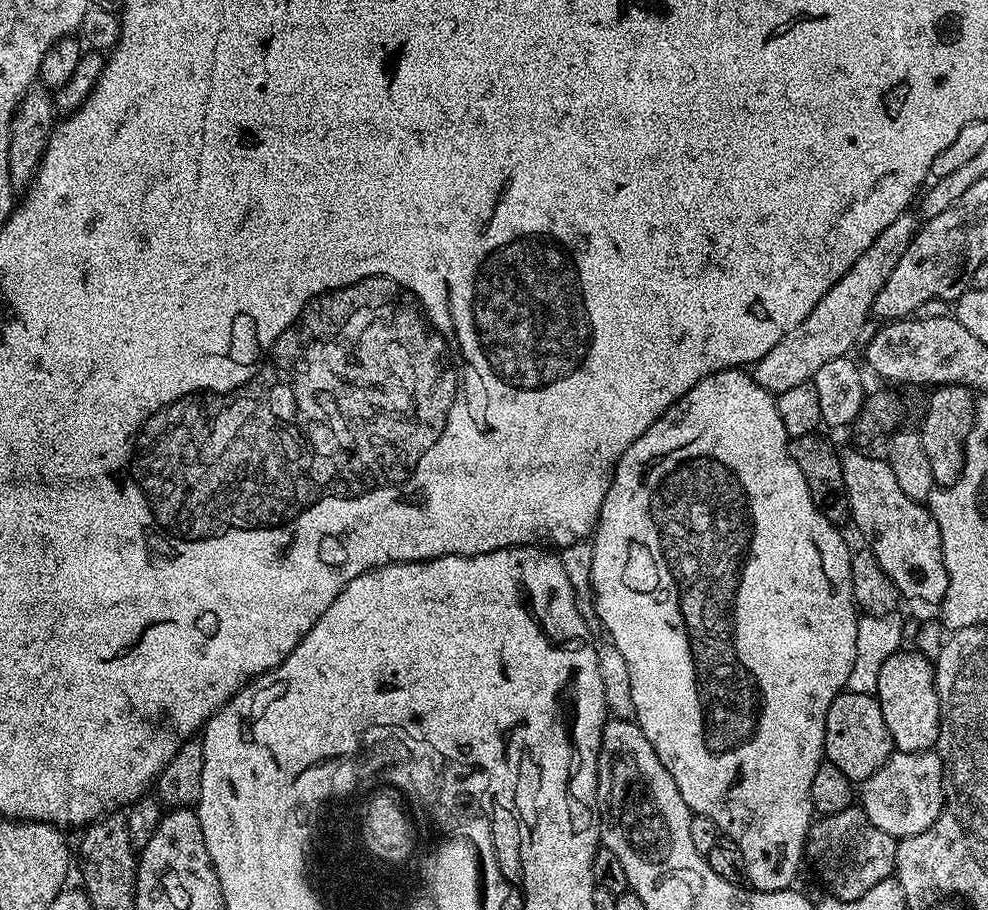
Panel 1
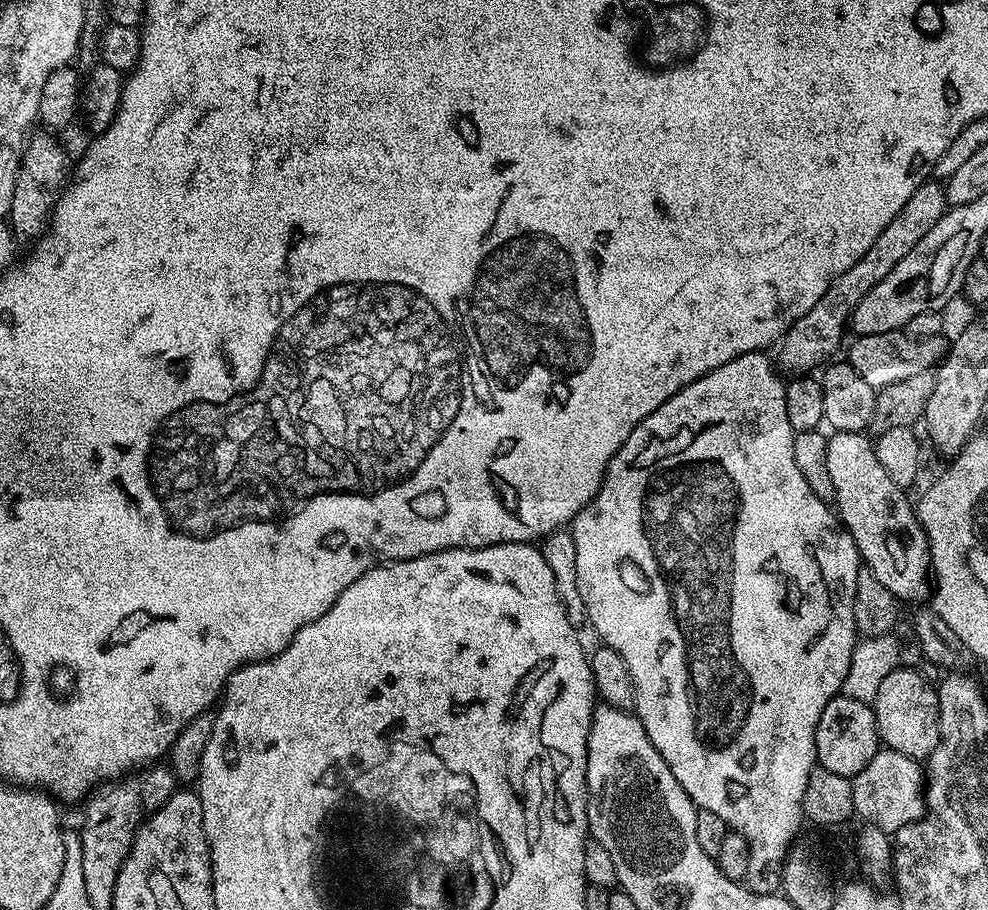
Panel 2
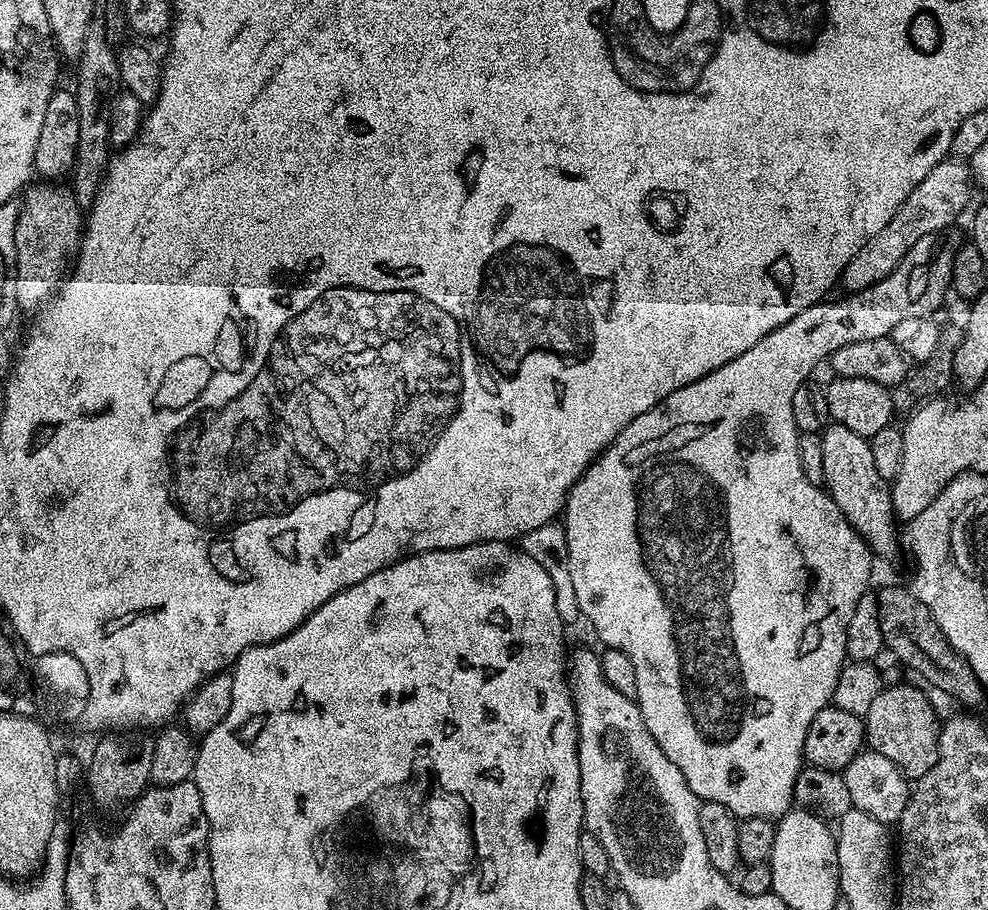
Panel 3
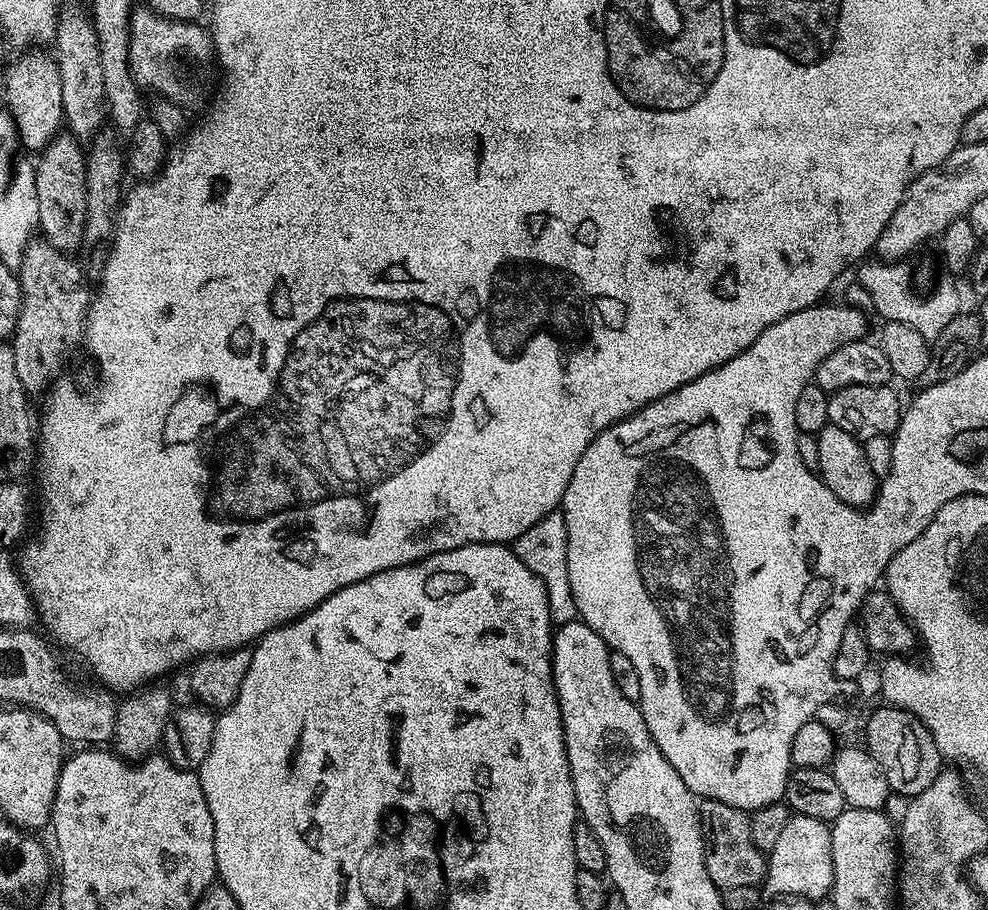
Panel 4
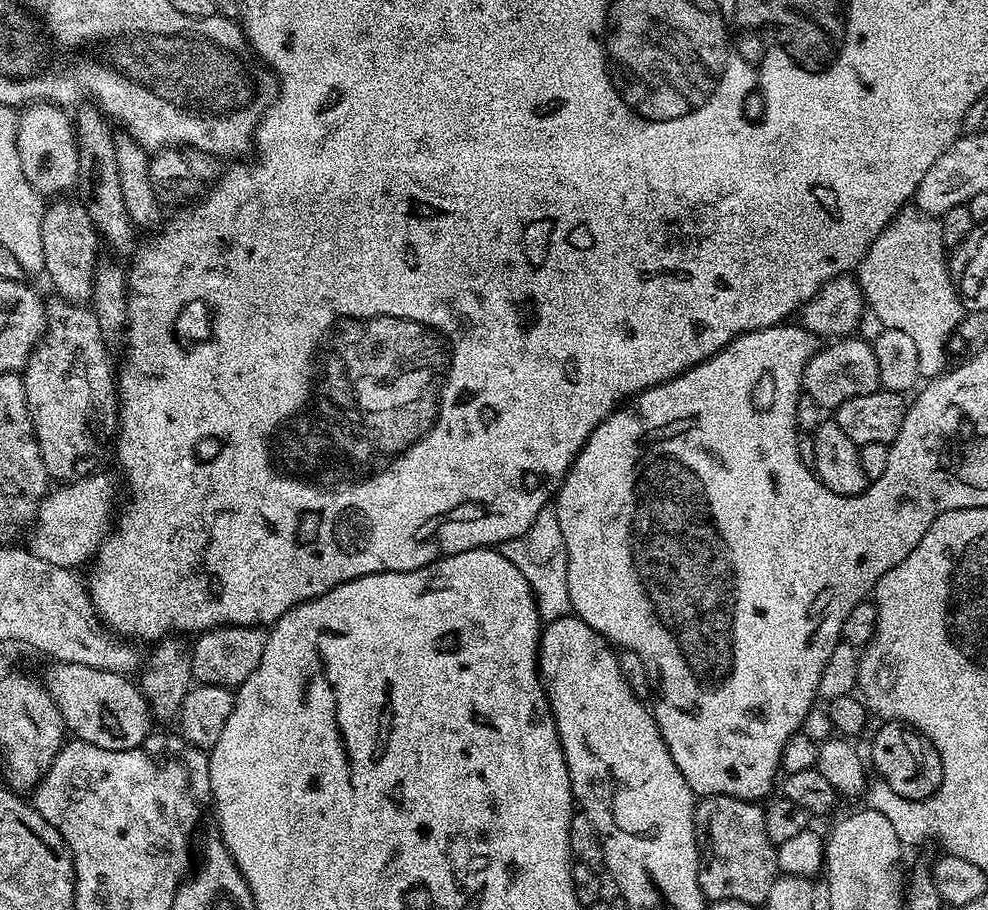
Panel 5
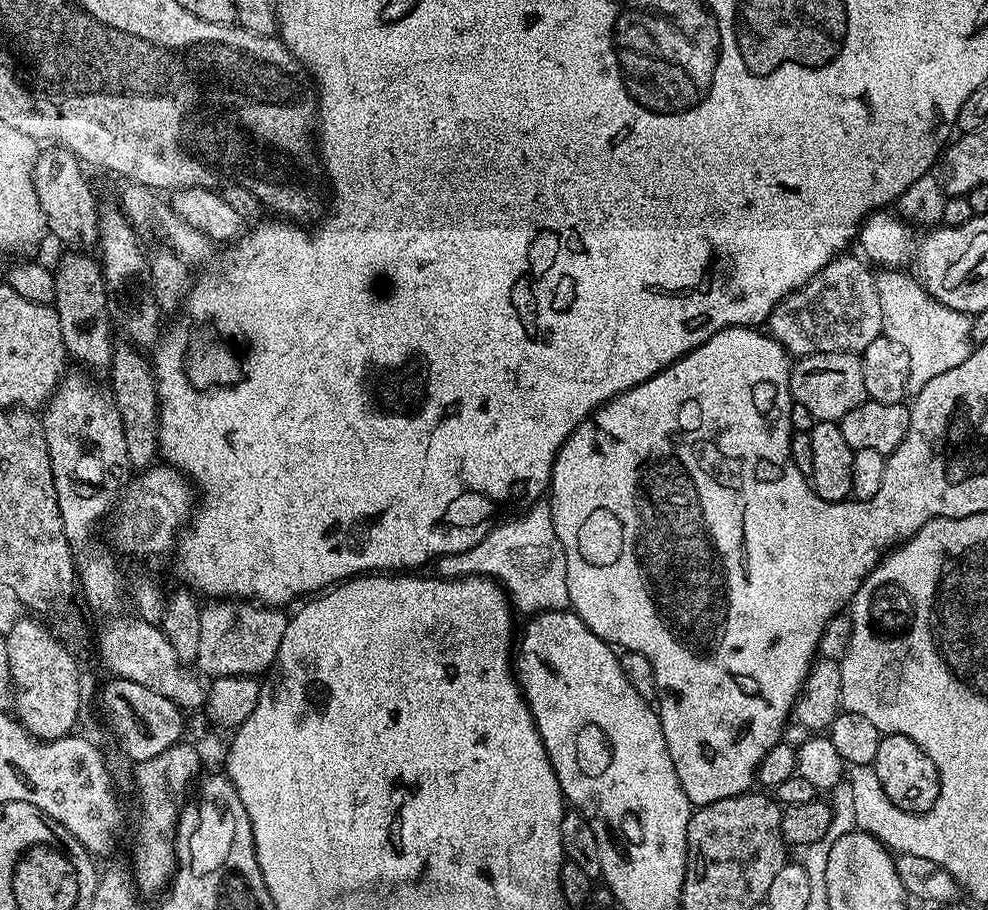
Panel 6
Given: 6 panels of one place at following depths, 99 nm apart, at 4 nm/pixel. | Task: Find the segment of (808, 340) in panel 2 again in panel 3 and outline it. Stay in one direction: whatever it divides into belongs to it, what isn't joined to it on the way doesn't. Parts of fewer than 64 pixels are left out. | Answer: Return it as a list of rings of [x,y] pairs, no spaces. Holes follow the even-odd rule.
[[[945,158],[941,164],[934,166],[914,190],[910,190],[910,198],[898,206],[894,218],[886,222],[886,226],[879,234],[874,234],[858,254],[844,267],[842,284],[848,287],[849,293],[860,292],[863,288],[869,288],[872,284],[882,282],[906,258],[906,254],[918,242],[918,238],[926,238],[926,234],[942,232],[953,227],[952,224],[964,212],[964,207],[972,200],[971,167],[963,160]]]

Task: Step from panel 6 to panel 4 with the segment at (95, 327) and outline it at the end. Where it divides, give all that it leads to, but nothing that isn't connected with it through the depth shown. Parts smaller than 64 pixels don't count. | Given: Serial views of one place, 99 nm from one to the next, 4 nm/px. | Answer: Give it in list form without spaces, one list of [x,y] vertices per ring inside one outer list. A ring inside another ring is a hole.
[[[58,134],[39,153],[35,161],[38,186],[38,228],[43,239],[60,252],[75,253],[84,243],[86,218],[86,152],[71,134]]]

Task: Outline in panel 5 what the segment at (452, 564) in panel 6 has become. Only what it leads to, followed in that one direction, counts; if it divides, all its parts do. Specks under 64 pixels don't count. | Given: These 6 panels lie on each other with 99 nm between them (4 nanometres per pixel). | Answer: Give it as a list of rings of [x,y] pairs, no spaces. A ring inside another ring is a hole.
[[[549,506],[541,510],[538,518],[534,518],[530,530],[526,530],[526,534],[518,538],[507,540],[502,545],[502,551],[506,559],[518,566],[522,578],[526,578],[536,599],[536,609],[541,621],[557,620],[572,612],[566,542],[562,538],[562,526],[558,522],[555,507]]]

